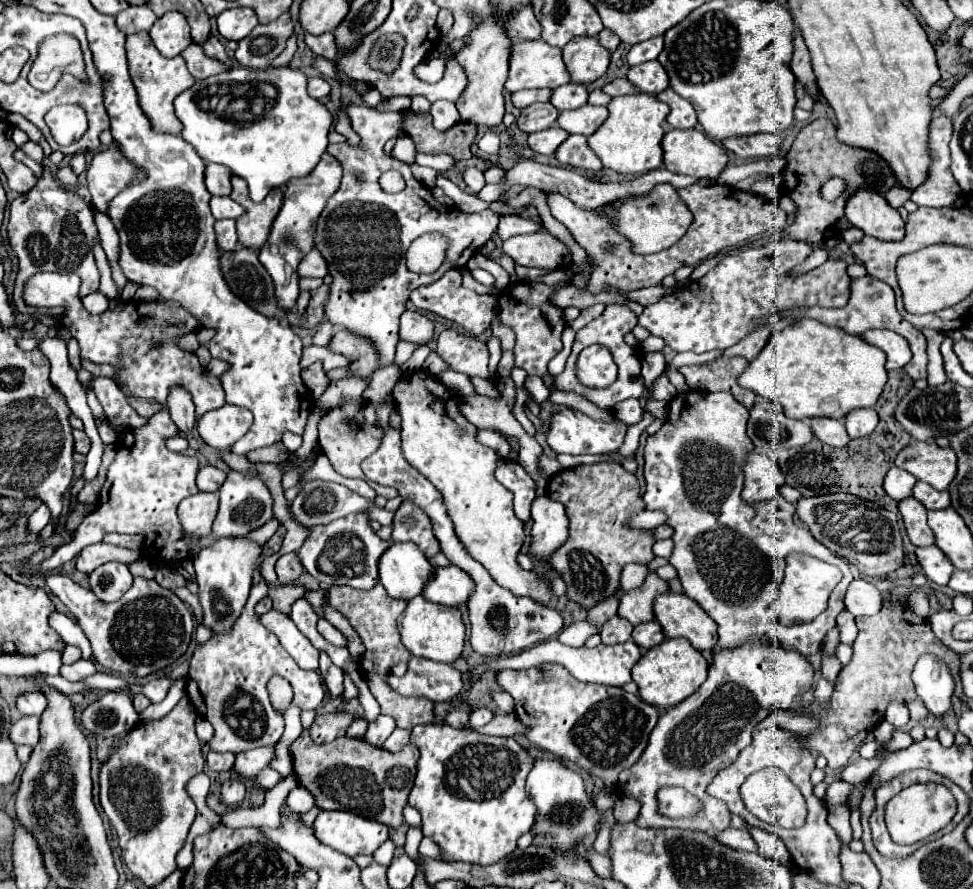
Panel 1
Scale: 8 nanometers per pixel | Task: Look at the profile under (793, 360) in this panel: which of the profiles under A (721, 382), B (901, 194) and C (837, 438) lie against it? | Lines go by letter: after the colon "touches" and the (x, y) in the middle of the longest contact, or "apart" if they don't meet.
A: touches (744, 387)
B: apart
C: touches (827, 417)

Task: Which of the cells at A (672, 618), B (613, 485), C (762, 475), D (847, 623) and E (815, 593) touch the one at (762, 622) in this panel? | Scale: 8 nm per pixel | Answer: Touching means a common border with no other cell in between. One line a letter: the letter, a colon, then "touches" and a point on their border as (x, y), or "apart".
A: touches (706, 612)
B: touches (643, 502)
C: touches (743, 484)
D: touches (837, 616)
E: touches (828, 596)

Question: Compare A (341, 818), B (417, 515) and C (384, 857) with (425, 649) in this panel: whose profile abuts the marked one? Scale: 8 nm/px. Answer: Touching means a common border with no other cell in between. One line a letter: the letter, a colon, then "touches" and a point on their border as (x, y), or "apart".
A: apart
B: apart
C: apart

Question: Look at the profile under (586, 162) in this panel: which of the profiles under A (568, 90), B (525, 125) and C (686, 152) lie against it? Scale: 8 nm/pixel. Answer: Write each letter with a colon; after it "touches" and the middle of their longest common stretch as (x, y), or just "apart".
A: apart
B: apart
C: apart

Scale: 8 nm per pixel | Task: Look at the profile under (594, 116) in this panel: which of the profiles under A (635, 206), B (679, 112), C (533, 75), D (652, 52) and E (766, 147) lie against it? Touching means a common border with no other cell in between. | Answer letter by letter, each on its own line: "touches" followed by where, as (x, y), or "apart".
A: apart
B: apart
C: apart
D: apart
E: apart

